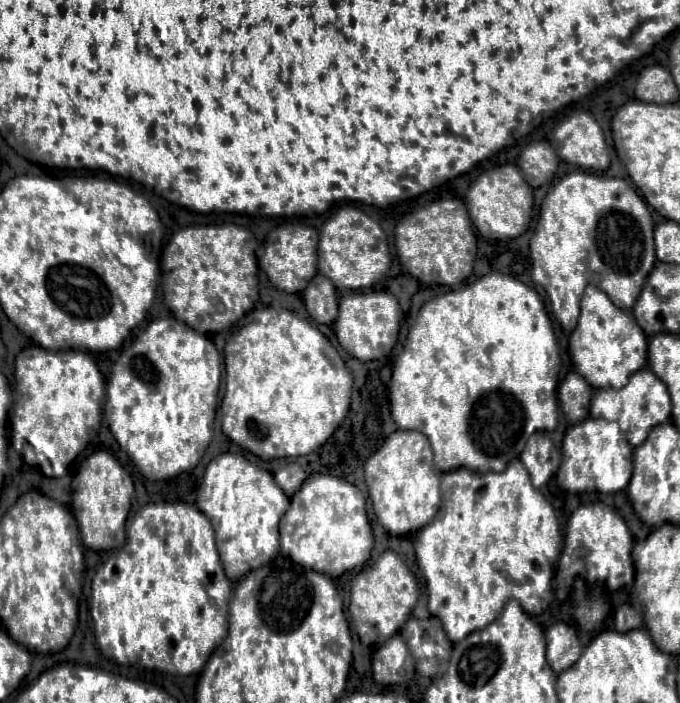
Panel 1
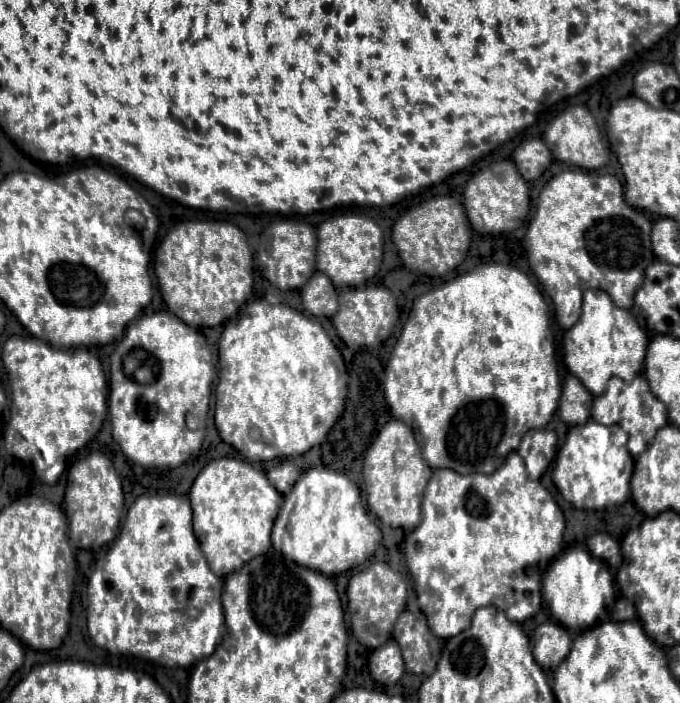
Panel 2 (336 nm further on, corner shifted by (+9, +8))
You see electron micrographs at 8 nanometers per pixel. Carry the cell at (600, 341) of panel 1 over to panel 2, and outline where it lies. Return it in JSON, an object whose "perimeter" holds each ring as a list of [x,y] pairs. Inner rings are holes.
{"perimeter":[[[588,290],[584,292],[580,320],[564,334],[564,362],[570,374],[580,378],[582,384],[598,396],[612,376],[632,382],[632,378],[642,372],[646,344],[648,334],[636,324],[636,318],[628,310],[616,308],[604,290]]]}

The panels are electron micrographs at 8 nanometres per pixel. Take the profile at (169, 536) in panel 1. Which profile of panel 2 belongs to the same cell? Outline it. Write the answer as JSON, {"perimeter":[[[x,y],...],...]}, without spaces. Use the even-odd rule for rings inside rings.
{"perimeter":[[[144,494],[132,504],[132,508],[128,510],[126,522],[122,526],[120,536],[114,540],[112,548],[109,548],[105,557],[98,560],[96,567],[89,578],[87,596],[87,628],[90,632],[90,638],[96,646],[108,650],[110,654],[116,654],[116,650],[120,654],[132,654],[132,656],[140,656],[158,664],[178,664],[178,666],[190,666],[194,660],[202,660],[206,656],[210,656],[216,646],[220,644],[226,626],[224,626],[224,610],[220,604],[220,596],[222,596],[222,578],[216,578],[216,574],[212,574],[212,570],[208,568],[208,562],[200,550],[200,544],[192,532],[192,508],[190,508],[190,500],[188,496],[178,496],[178,494]]]}

